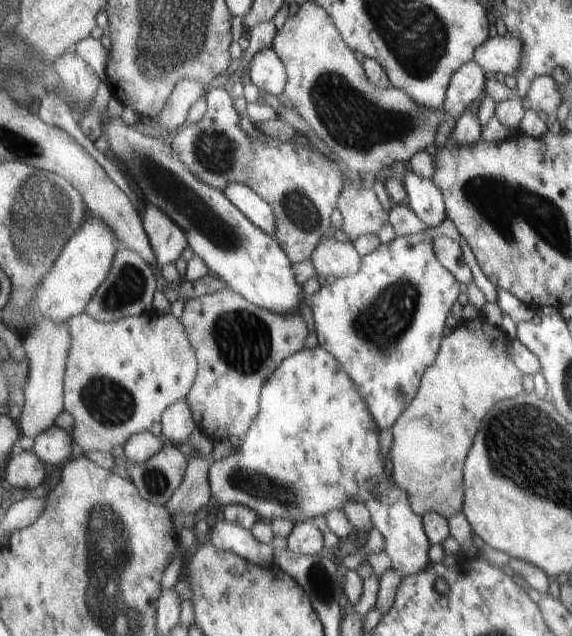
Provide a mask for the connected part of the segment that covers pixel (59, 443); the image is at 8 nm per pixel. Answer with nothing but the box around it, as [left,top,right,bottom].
[31,424,73,467]

